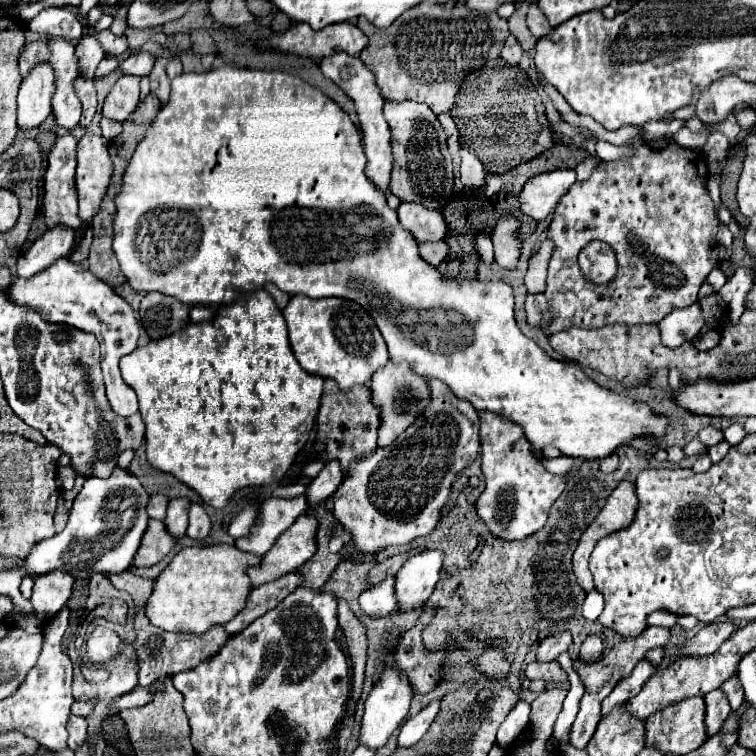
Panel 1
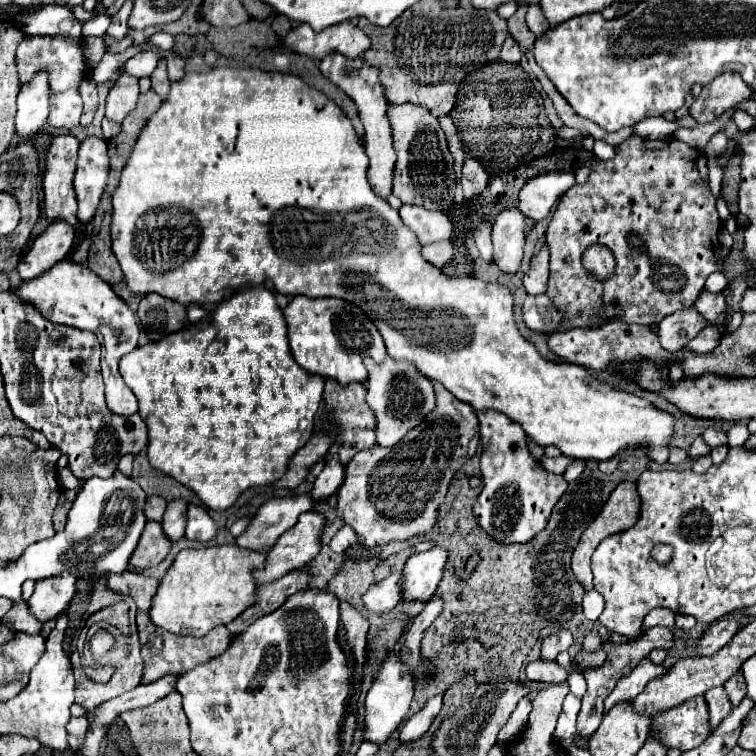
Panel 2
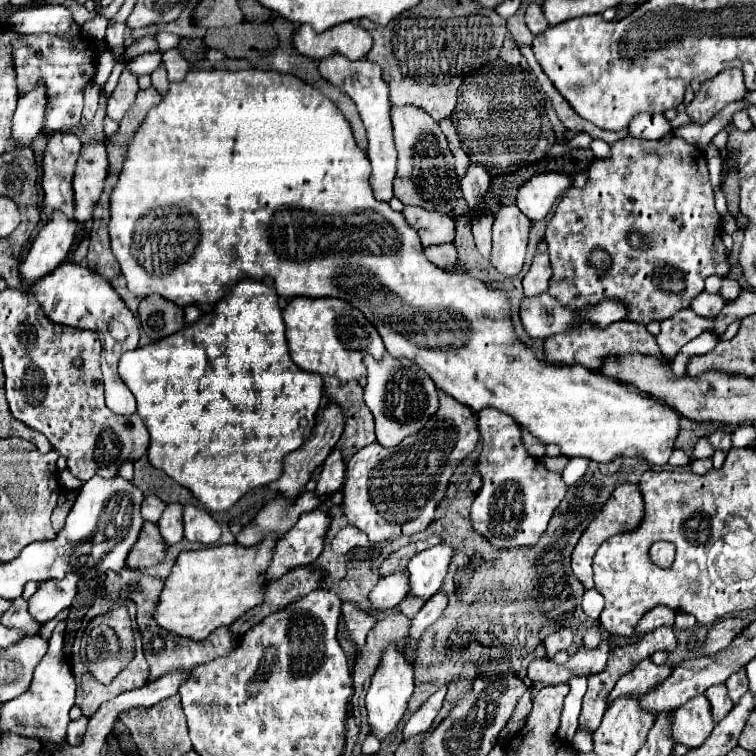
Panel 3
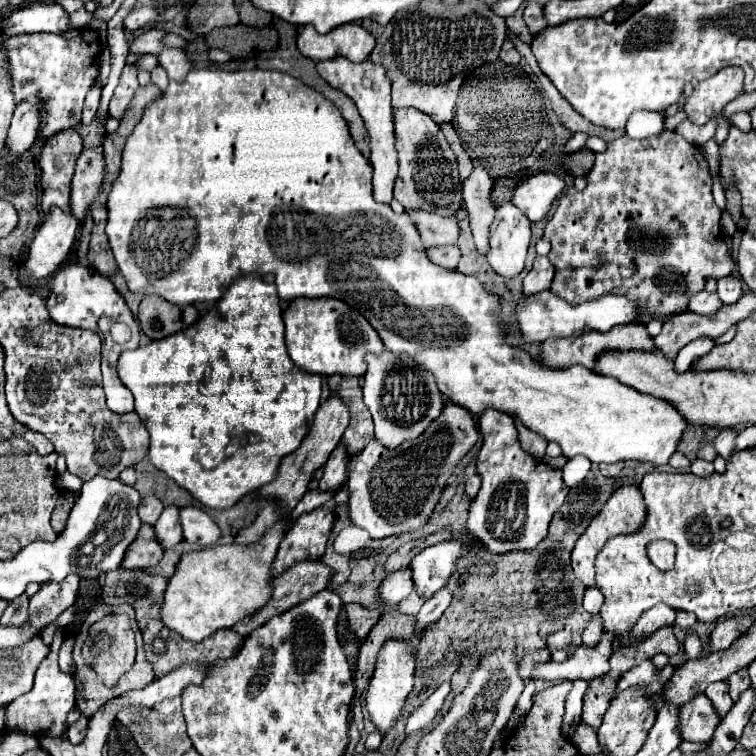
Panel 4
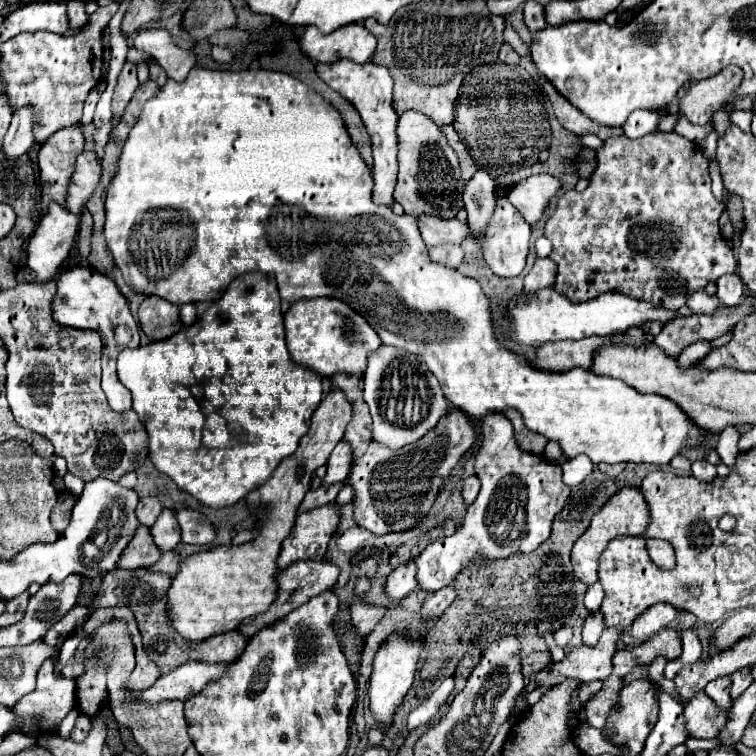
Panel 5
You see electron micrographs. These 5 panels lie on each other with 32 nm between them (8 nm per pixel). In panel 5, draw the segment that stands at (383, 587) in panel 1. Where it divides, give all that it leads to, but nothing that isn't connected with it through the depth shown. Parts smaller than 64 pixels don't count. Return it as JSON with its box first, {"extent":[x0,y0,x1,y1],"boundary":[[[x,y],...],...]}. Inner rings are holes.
{"extent":[384,562,416,602],"boundary":[[[412,562],[406,564],[406,566],[396,568],[394,572],[390,572],[390,576],[386,580],[386,586],[384,586],[386,596],[392,602],[400,602],[402,598],[406,598],[416,588],[414,574],[416,574],[416,566]]]}

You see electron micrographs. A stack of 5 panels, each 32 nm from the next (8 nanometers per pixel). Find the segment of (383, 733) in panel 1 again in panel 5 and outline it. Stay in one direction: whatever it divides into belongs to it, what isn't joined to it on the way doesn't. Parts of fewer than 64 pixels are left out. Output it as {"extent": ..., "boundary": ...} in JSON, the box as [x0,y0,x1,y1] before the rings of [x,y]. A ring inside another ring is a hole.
{"extent":[368,634,422,728],"boundary":[[[392,634],[386,638],[386,642],[380,646],[380,650],[374,658],[374,670],[372,670],[370,688],[368,688],[368,700],[370,700],[370,712],[382,728],[388,728],[394,722],[394,716],[396,716],[404,696],[408,694],[408,690],[414,684],[420,646],[422,646],[420,638],[406,638],[402,634]]]}

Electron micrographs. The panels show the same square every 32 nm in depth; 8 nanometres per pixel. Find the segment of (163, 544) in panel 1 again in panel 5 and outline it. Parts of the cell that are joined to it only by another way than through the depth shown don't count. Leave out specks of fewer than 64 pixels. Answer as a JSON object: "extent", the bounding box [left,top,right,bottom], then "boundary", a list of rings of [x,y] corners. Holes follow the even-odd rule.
{"extent":[118,528,162,570],"boundary":[[[138,528],[136,536],[132,538],[132,542],[128,544],[128,548],[122,552],[120,564],[118,568],[126,568],[126,570],[136,570],[136,568],[150,568],[160,560],[162,552],[160,548],[156,548],[150,528]]]}

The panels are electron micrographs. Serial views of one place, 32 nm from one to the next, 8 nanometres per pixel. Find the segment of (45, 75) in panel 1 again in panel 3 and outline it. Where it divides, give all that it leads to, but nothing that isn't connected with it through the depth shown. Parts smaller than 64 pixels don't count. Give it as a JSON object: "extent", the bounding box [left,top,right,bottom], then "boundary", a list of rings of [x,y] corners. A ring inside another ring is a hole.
{"extent":[12,84,46,146],"boundary":[[[36,84],[32,92],[18,96],[18,108],[12,122],[12,138],[16,146],[30,146],[30,142],[40,134],[46,116],[46,96],[44,84]]]}

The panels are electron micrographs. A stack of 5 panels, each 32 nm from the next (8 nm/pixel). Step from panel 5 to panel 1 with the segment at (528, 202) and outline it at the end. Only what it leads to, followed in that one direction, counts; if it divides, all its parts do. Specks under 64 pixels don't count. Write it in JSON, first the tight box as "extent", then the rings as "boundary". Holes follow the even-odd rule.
{"extent":[518,170,574,220],"boundary":[[[552,170],[530,178],[518,196],[520,210],[534,220],[544,220],[554,212],[560,198],[570,190],[574,182],[574,170]]]}

